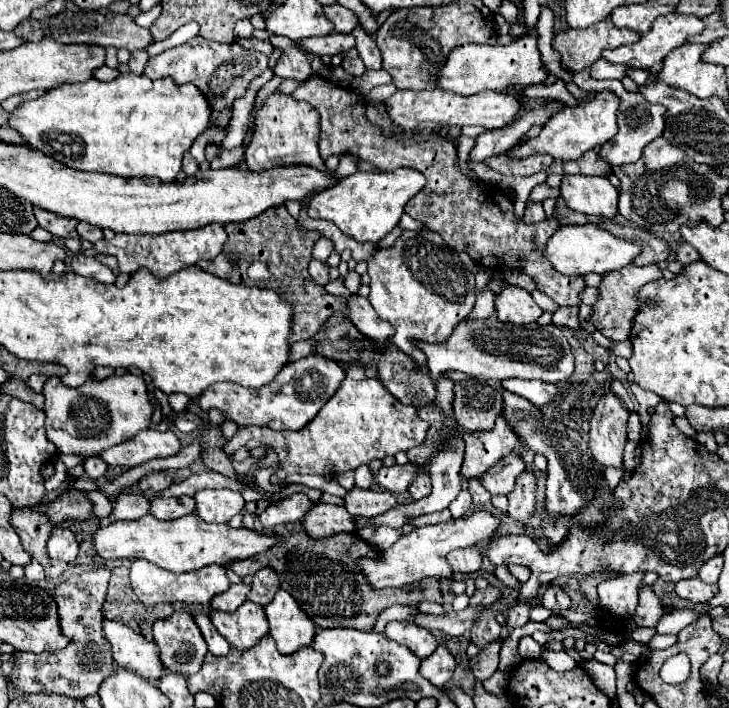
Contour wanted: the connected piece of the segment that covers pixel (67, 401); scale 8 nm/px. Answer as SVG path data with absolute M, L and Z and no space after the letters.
M123 374L111 376L103 382L87 380L79 388L67 388L57 376L45 382L45 424L47 436L55 444L59 454L79 454L83 458L99 456L103 450L121 444L129 436L135 436L139 430L149 428L151 422L151 404L147 388L141 376Z

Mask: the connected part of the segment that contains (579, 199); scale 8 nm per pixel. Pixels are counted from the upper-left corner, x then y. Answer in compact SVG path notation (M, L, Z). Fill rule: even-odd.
M571 176L561 182L561 198L571 210L587 216L613 218L617 214L617 188L605 176Z

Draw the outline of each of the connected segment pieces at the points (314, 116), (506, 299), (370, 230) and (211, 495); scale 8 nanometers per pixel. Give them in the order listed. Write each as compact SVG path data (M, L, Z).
M279 90L271 92L263 106L255 110L255 128L251 142L245 150L245 162L249 170L259 172L259 166L291 166L291 164L311 164L325 170L319 156L319 114L307 102L295 100L291 94Z
M507 286L497 298L495 298L497 318L501 322L509 324L533 324L543 314L543 310L533 302L531 294L519 286Z
M399 168L395 172L357 172L343 178L335 186L317 192L307 206L311 218L333 222L343 234L355 238L357 242L377 244L385 238L397 224L403 214L405 204L425 186L425 176L411 168Z
M229 488L223 490L201 490L195 494L197 514L205 522L229 522L235 514L243 512L245 500L239 492Z

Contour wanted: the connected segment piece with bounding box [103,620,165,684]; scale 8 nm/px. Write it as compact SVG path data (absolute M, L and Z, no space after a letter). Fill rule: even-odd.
M115 620L103 622L103 634L113 648L113 658L119 666L155 684L165 676L155 642L147 642L141 634L135 634L129 626Z

